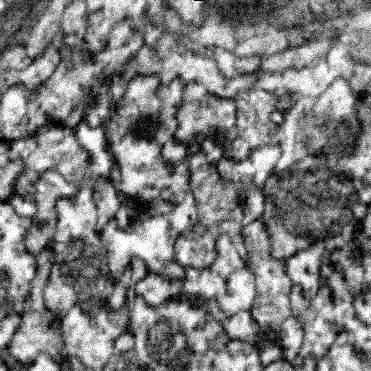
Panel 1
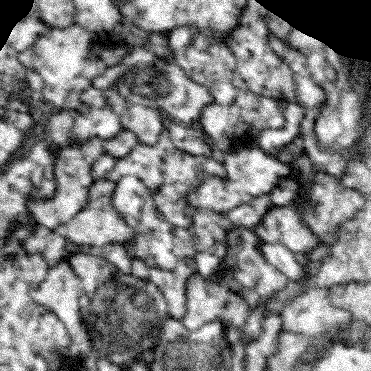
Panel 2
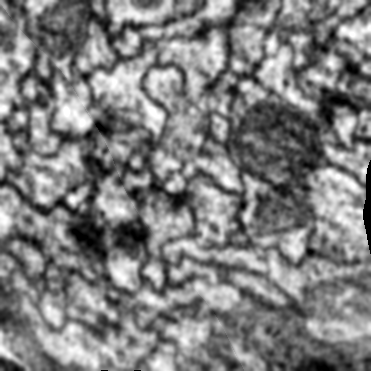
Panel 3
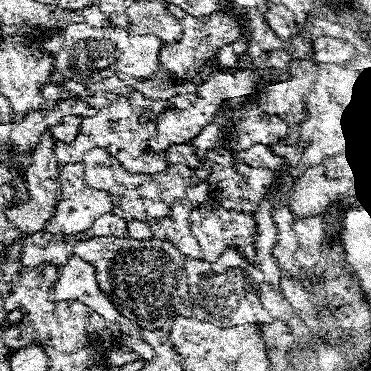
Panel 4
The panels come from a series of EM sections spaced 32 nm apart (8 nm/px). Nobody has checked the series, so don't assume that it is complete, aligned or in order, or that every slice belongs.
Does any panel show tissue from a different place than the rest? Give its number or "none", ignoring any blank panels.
none

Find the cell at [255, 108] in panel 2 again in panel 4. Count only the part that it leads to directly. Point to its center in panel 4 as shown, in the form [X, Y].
[193, 58]

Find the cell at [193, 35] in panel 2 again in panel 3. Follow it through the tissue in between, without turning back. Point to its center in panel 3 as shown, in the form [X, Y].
[39, 103]

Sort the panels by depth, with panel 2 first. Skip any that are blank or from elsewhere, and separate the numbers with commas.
2, 4, 3, 1

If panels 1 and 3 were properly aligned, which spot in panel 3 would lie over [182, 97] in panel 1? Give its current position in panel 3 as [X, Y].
[165, 266]

